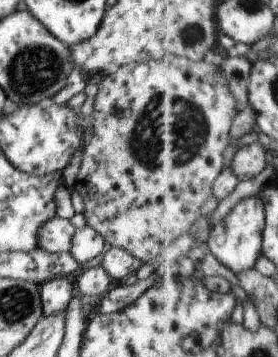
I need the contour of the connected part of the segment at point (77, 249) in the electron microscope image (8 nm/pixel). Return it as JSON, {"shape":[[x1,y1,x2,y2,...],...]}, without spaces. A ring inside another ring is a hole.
{"shape":[[87,225,81,229,76,229,70,253,81,265,81,269,98,262,106,250,106,242,95,229]]}

